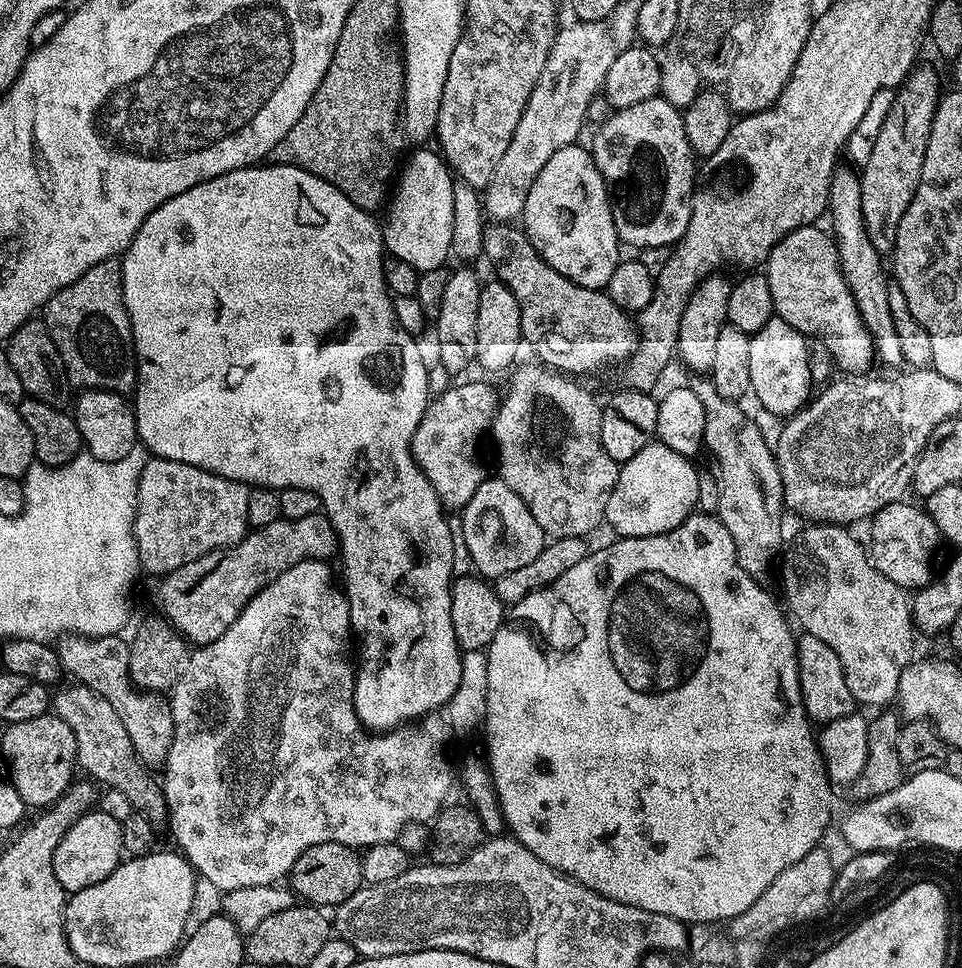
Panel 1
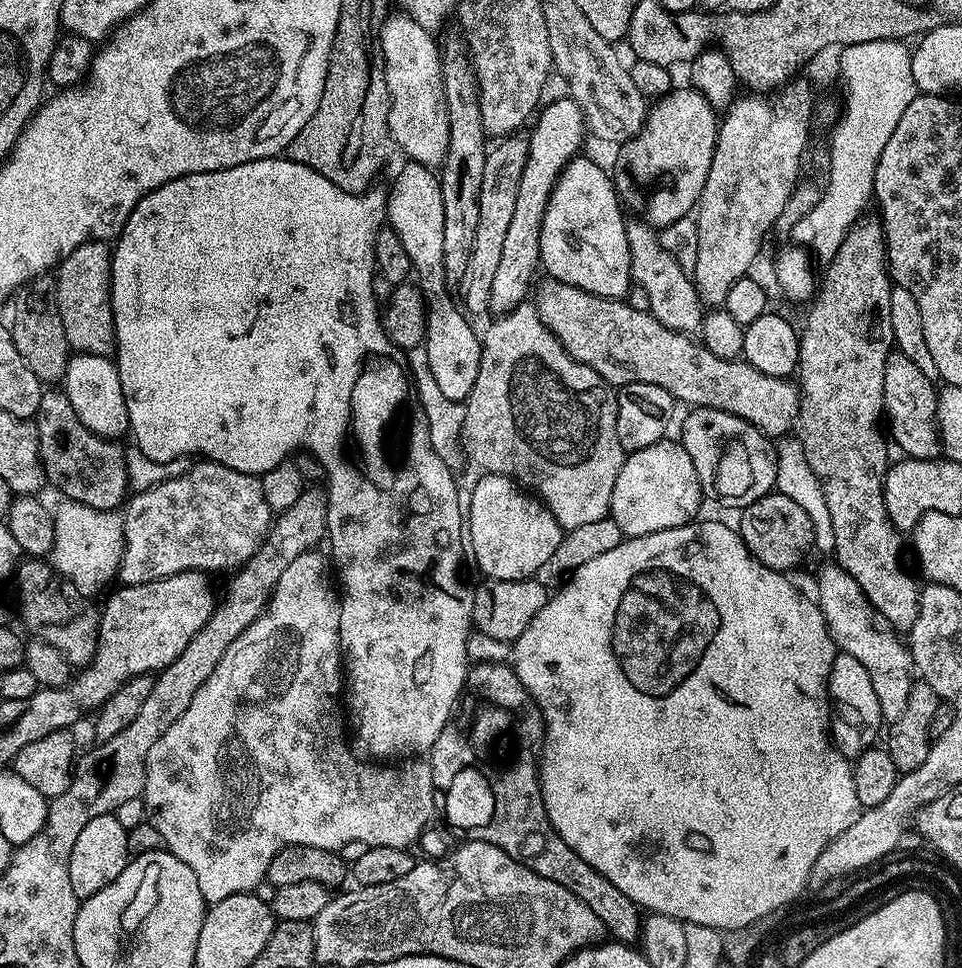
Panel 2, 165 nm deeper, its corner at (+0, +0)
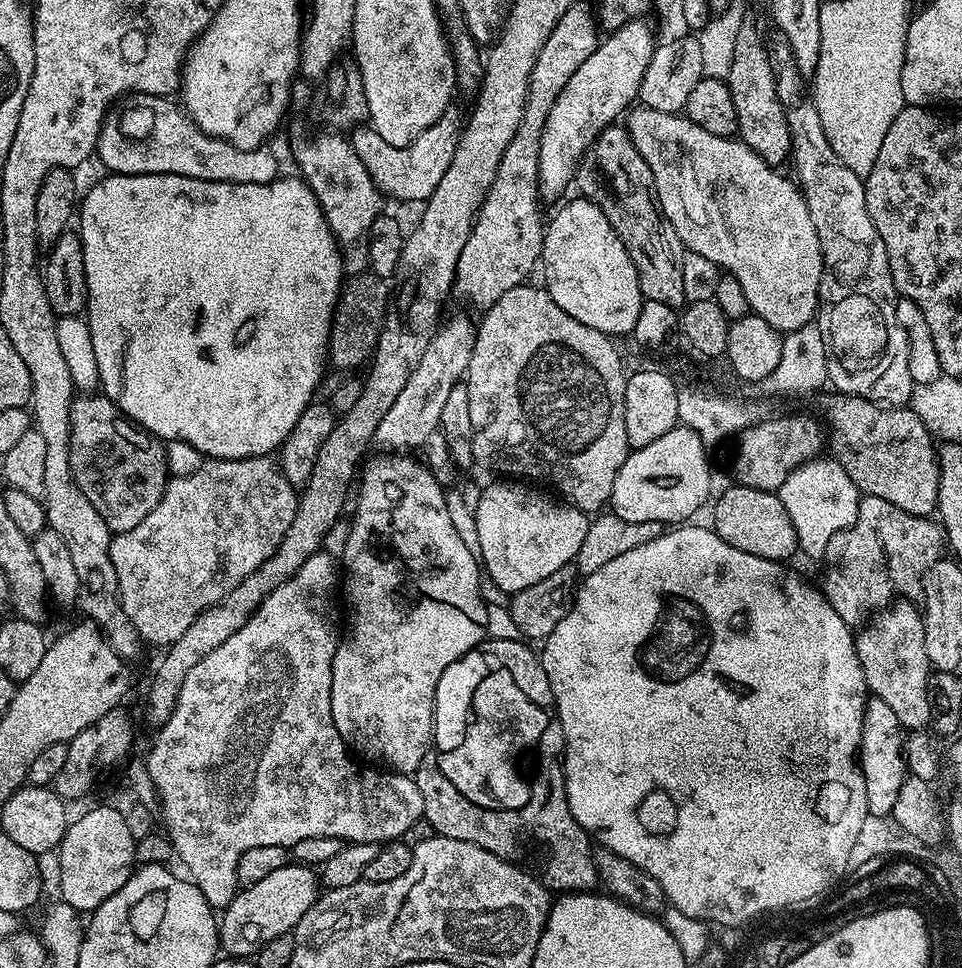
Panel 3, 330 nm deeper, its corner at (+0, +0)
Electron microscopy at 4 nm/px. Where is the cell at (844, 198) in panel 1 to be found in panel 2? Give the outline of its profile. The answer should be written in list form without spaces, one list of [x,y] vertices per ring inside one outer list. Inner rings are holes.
[[[893,350],[888,355],[884,375],[884,411],[890,440],[904,451],[905,457],[914,460],[935,460],[941,455],[942,441],[938,427],[938,388],[906,354]]]

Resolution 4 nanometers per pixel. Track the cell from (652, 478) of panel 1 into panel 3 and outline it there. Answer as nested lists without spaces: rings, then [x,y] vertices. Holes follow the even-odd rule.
[[[683,426],[671,428],[650,446],[629,451],[610,501],[611,511],[626,522],[662,522],[680,526],[708,500],[712,492],[712,468],[708,465],[709,449],[694,430]]]

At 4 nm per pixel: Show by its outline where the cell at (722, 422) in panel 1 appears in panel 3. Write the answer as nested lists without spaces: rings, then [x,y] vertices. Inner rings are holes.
[[[609,126],[600,131],[576,168],[574,184],[580,187],[579,195],[583,199],[594,202],[603,210],[618,238],[628,247],[630,258],[640,272],[640,293],[645,300],[683,309],[686,301],[682,288],[682,262],[686,249],[676,232],[666,231],[654,174],[650,174],[650,166],[646,166],[642,154],[638,154],[627,127]]]

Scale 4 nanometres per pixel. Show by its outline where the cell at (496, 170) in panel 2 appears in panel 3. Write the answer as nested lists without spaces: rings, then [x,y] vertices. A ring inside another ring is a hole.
[[[456,316],[450,319],[448,324],[444,325],[443,323],[437,327],[430,346],[426,346],[426,354],[422,354],[422,362],[418,362],[414,374],[410,374],[406,386],[402,386],[402,390],[398,393],[398,402],[394,402],[394,406],[390,406],[390,410],[387,411],[386,418],[382,418],[382,422],[378,422],[378,430],[374,440],[377,445],[380,443],[384,447],[381,449],[412,450],[408,448],[420,448],[435,432],[437,435],[446,398],[450,394],[450,390],[467,373],[468,363],[472,357],[472,347],[476,341],[476,329],[477,325],[474,320],[472,322],[468,316]]]

